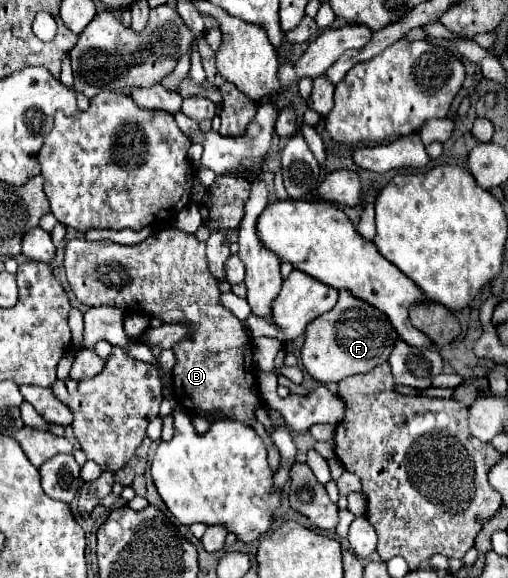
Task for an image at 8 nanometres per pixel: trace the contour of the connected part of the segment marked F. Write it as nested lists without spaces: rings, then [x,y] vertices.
[[[340,290],[334,310],[314,318],[306,326],[302,364],[306,372],[322,384],[340,382],[354,374],[366,374],[378,364],[386,362],[396,340],[396,330],[380,310],[366,304],[364,300],[354,298],[348,294],[348,290]]]

